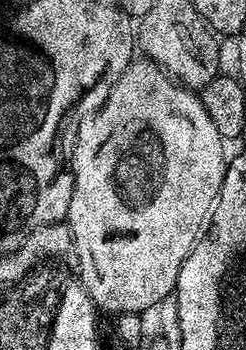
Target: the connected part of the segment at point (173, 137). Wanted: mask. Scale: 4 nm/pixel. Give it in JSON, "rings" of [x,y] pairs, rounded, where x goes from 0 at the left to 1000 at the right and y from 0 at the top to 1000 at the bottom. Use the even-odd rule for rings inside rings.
{"rings":[[[606,169],[533,174],[528,189],[472,226],[431,291],[386,323],[362,323],[317,357],[317,383],[301,400],[301,440],[285,457],[285,474],[301,491],[301,543],[293,580],[276,591],[276,640],[325,729],[333,806],[358,820],[386,874],[419,897],[577,900],[593,894],[589,883],[650,869],[687,837],[695,846],[720,829],[744,763],[825,697],[829,680],[870,640],[870,623],[886,614],[886,577],[911,560],[927,514],[919,414],[927,414],[923,394],[907,391],[878,363],[817,274],[760,243],[744,243],[736,231],[695,220],[671,197],[654,197],[630,174]]]}

